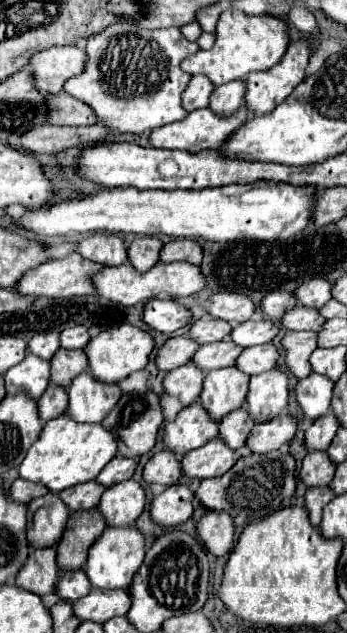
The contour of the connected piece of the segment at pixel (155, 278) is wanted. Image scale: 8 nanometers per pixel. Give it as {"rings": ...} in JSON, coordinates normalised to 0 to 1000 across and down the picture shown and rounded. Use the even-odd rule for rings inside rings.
{"rings":[[[536,412],[455,415],[421,431],[392,428],[375,415],[352,415],[340,422],[294,422],[294,428],[265,434],[265,447],[277,453],[277,466],[305,469],[311,476],[380,485],[392,479],[444,472],[455,463],[484,463],[490,469],[542,469],[553,463],[571,463],[588,453],[588,438],[571,419],[542,419]]]}

